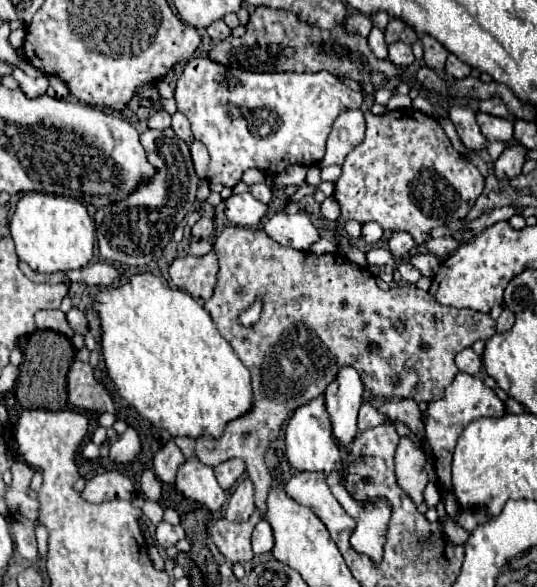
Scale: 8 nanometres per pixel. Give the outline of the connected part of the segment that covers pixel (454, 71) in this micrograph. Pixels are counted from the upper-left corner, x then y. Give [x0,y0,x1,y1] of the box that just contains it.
[446,55,470,79]

